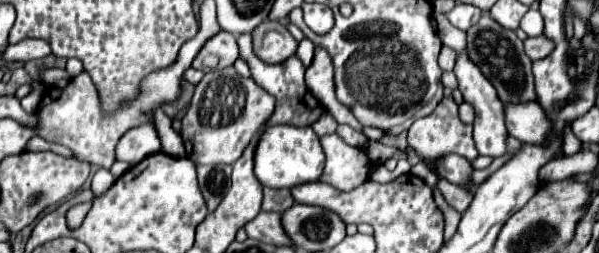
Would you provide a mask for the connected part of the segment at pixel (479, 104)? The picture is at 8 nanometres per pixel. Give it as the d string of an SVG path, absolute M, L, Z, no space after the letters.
M459 53L457 63L455 63L455 75L459 81L459 91L463 93L463 99L467 103L473 105L475 109L475 121L473 121L473 139L477 145L479 155L487 155L487 157L503 157L507 153L507 127L505 127L505 117L503 117L503 103L497 97L495 87L481 75L479 67L475 67L475 63L471 63L471 59L467 57L467 53Z

